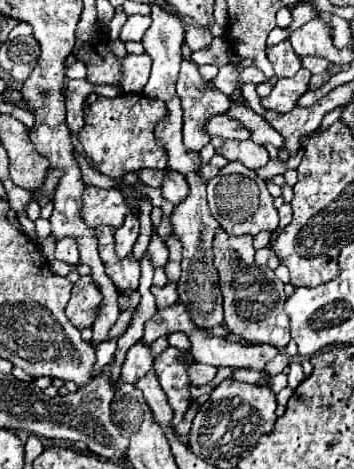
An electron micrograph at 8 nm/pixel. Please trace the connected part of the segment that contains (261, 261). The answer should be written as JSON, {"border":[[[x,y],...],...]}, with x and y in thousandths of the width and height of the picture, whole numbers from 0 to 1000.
{"border":[[[749,525],[749,529],[726,533],[720,554],[726,554],[726,563],[732,563],[732,567],[760,567],[766,576],[777,576],[777,571],[794,563],[794,554],[782,550],[782,542],[777,542],[760,525]]]}

